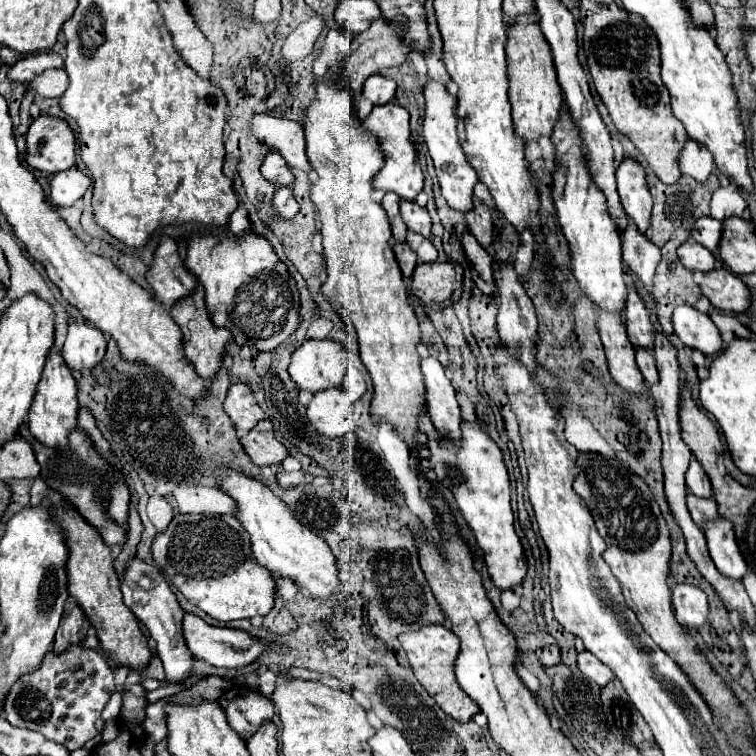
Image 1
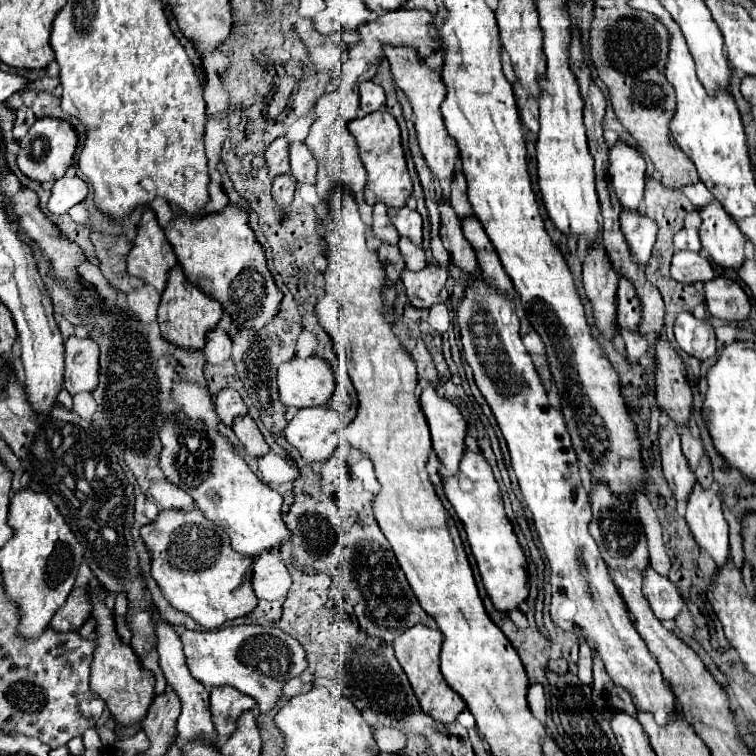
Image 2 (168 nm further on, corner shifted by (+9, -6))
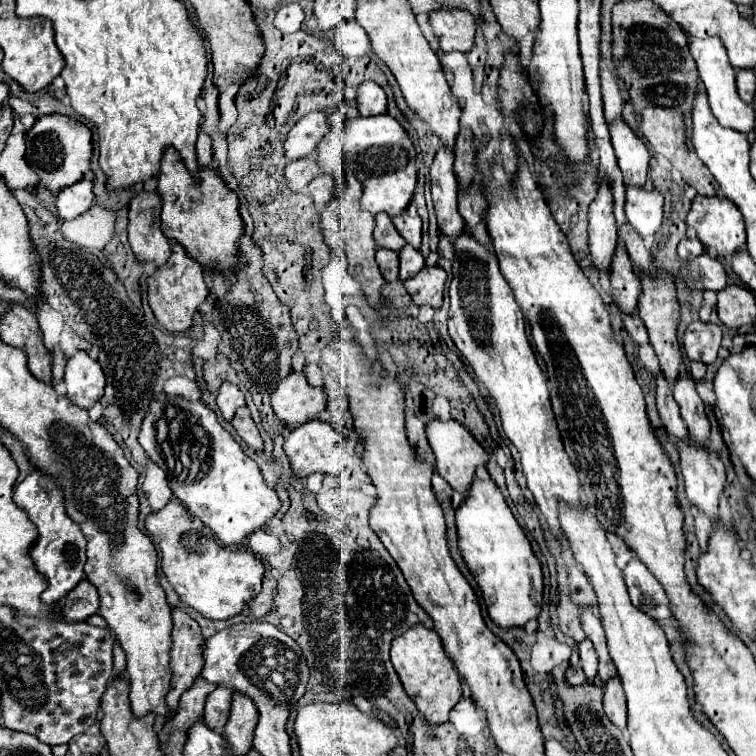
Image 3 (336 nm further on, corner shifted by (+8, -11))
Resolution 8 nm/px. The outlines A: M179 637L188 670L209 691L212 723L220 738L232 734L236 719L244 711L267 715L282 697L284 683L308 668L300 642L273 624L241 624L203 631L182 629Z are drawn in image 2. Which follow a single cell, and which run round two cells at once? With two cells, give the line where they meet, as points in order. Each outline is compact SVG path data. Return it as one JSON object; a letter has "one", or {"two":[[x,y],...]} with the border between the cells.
{"A":{"two":[[209,692],[214,686],[219,684],[235,686],[253,700],[256,710]]}}

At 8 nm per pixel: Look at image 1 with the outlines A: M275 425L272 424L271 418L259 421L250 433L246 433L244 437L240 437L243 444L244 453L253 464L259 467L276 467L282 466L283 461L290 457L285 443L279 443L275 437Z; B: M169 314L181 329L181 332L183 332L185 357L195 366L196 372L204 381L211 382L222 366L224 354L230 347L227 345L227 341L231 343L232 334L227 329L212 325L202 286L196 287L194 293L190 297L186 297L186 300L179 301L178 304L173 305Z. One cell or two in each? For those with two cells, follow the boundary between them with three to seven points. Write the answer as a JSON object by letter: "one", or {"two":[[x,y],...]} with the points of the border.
{"A":"one","B":"one"}

